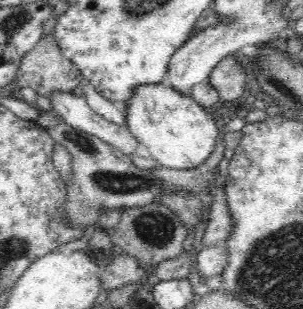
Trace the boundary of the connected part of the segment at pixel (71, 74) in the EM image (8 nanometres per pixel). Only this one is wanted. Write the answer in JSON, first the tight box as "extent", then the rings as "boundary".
{"extent":[17,34,83,97],"boundary":[[[51,34],[41,38],[37,46],[21,58],[19,66],[17,84],[29,86],[46,97],[53,91],[73,93],[83,79],[77,66],[63,56]]]}

